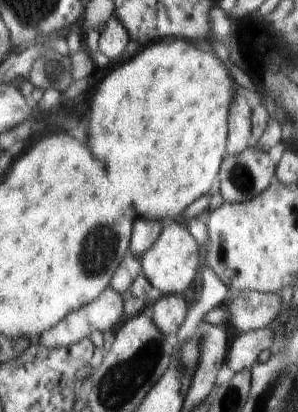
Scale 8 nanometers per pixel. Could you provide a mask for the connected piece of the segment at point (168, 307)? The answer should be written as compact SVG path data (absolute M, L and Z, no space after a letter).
M169 295L150 302L148 313L162 335L174 339L185 321L187 310L188 305L181 295Z

